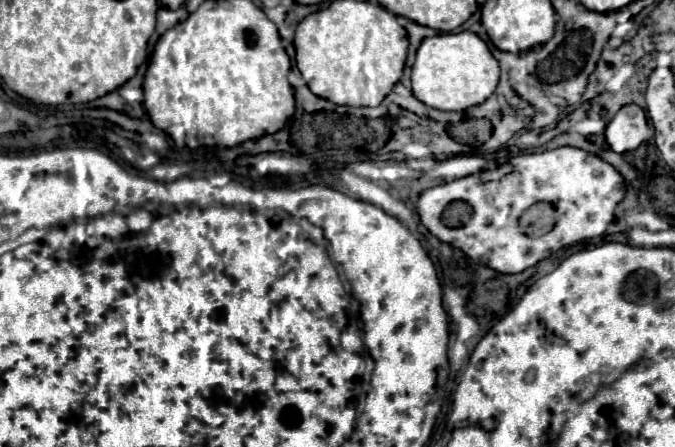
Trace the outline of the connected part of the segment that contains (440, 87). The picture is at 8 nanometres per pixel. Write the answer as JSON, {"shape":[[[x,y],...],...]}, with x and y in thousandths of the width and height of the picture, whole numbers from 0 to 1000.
{"shape":[[[704,72],[647,76],[624,94],[609,183],[612,210],[633,237],[647,246],[692,246],[719,228],[733,206],[739,183],[739,139]]]}

